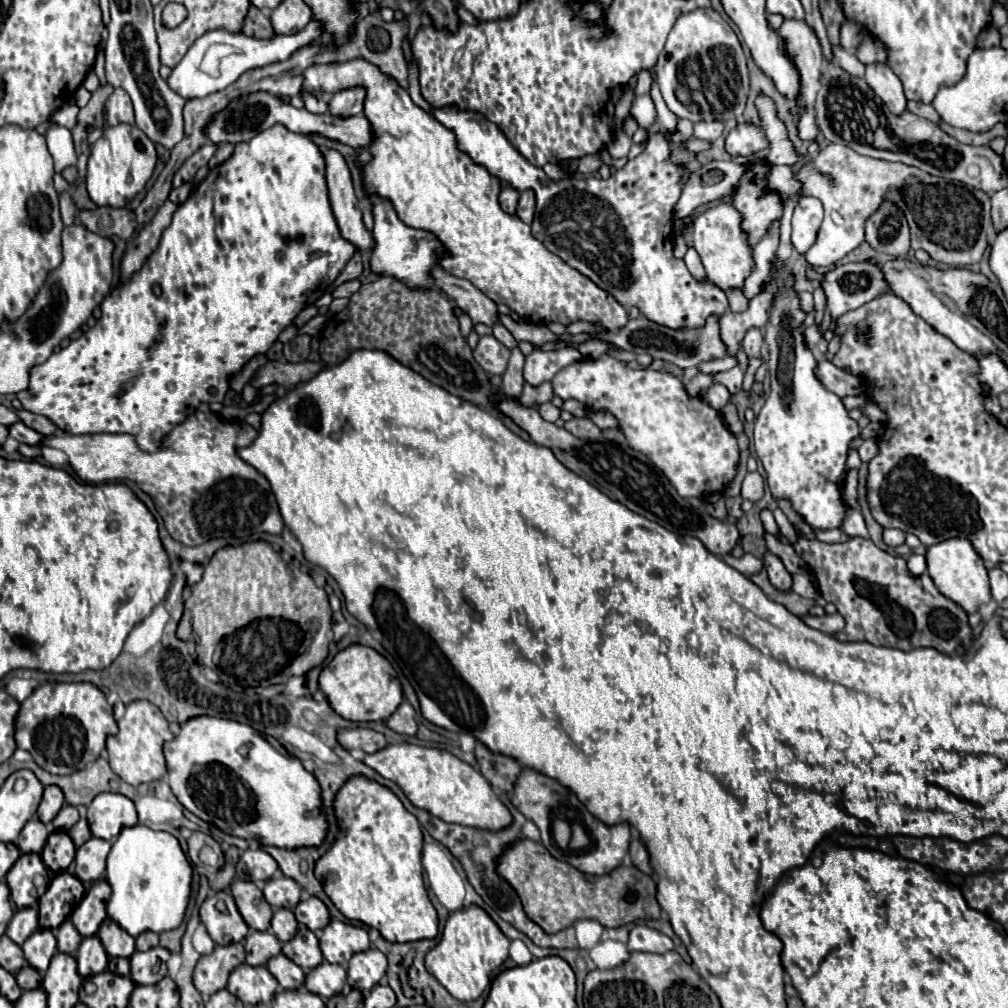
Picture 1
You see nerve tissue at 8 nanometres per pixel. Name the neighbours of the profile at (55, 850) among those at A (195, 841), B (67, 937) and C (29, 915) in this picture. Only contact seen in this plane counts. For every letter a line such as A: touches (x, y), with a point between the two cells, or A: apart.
A: apart
B: apart
C: apart

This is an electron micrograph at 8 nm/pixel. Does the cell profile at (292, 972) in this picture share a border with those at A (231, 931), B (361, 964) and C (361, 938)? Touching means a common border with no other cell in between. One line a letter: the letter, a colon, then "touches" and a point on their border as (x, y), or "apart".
A: apart
B: apart
C: apart

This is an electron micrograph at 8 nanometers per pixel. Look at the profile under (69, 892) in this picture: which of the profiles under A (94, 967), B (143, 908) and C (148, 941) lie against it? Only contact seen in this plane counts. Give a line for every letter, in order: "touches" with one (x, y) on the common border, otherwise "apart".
A: apart
B: apart
C: apart

